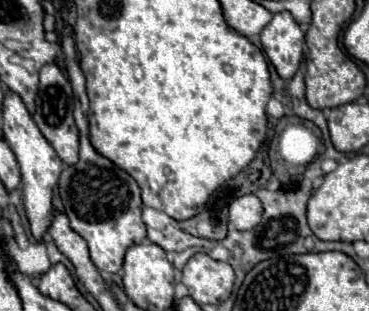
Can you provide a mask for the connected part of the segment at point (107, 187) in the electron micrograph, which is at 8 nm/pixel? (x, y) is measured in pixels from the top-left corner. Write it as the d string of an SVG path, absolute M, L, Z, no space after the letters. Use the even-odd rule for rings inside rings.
M70 28L64 30L62 50L66 58L66 68L70 74L70 84L74 88L74 120L80 130L80 160L72 166L64 166L60 176L60 200L64 212L70 218L70 226L78 232L90 248L90 258L94 266L108 274L118 274L122 270L122 260L126 248L140 244L146 238L146 226L142 222L142 200L138 182L114 162L98 154L88 138L88 96L84 86L84 74L76 60L74 42L70 38Z

